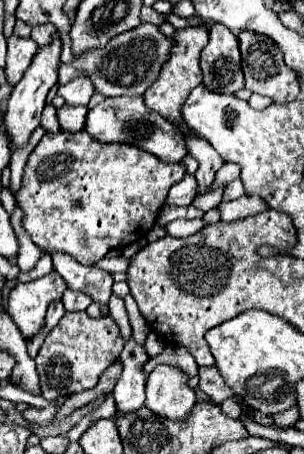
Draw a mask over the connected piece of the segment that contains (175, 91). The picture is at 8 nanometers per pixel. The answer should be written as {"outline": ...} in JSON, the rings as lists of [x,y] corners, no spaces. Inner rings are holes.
{"outline":[[[189,26],[189,28],[181,28],[173,34],[173,46],[169,52],[169,58],[163,64],[159,78],[143,94],[143,100],[151,110],[159,112],[167,120],[183,122],[183,118],[179,114],[179,106],[183,106],[183,98],[187,98],[187,94],[195,88],[195,84],[201,82],[199,54],[205,48],[207,40],[209,40],[209,28],[207,26]]]}

